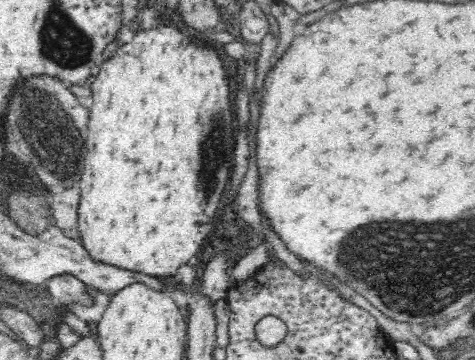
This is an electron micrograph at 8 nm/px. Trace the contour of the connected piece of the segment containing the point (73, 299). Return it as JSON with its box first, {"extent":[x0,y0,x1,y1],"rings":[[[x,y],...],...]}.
{"extent":[45,273,94,307],"rings":[[[62,273],[51,276],[45,280],[51,296],[64,307],[79,303],[83,306],[92,306],[94,298],[85,294],[84,283],[70,273]]]}

